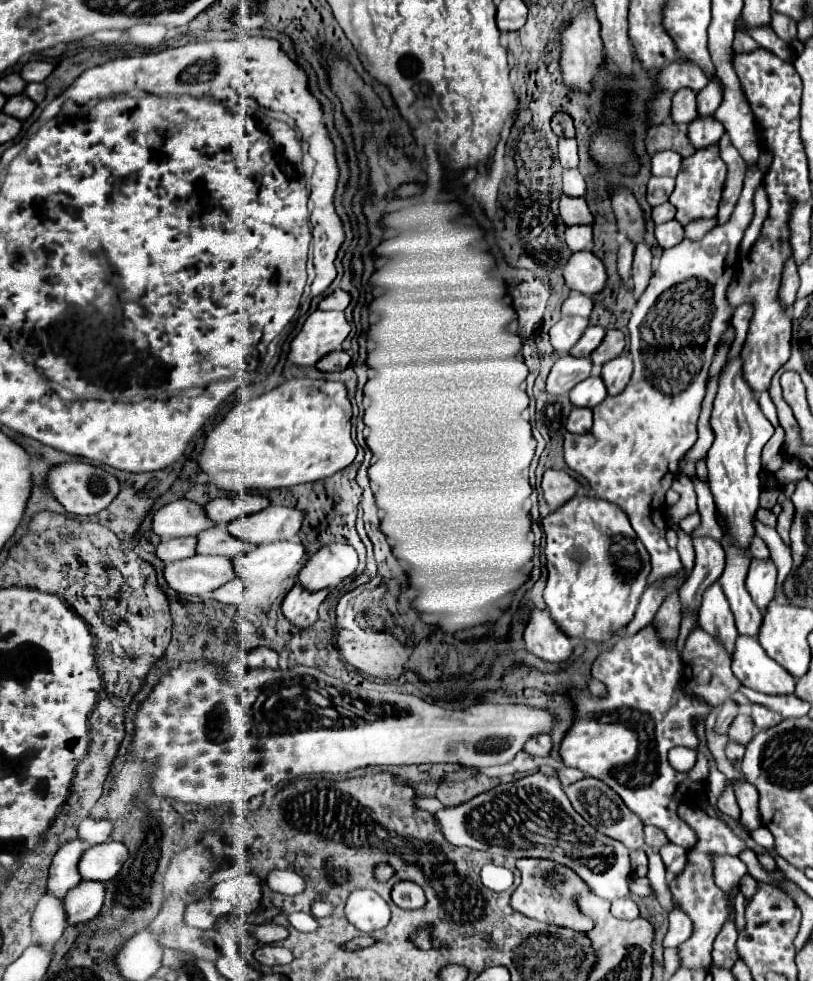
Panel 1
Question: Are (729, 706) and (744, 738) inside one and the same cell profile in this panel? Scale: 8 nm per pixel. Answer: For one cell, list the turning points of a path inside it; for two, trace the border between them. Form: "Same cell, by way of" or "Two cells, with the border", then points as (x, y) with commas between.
Two cells, with the border (727, 733), (728, 729), (730, 728), (730, 725), (732, 724), (732, 721), (734, 721), (734, 719), (743, 710)

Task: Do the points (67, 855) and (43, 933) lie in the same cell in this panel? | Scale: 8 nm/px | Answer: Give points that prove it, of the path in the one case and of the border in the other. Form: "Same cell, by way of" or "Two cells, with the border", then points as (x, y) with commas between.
Two cells, with the border (46, 893), (50, 894), (51, 896), (54, 896), (56, 899), (63, 900)

